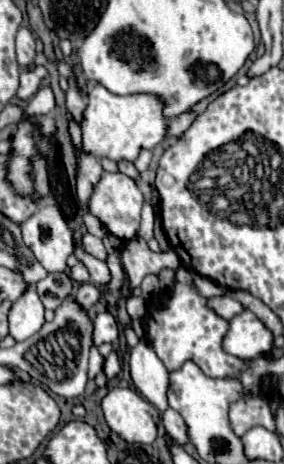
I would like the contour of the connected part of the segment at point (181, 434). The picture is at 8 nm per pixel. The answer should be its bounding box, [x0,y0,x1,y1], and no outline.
[162,408,188,444]

